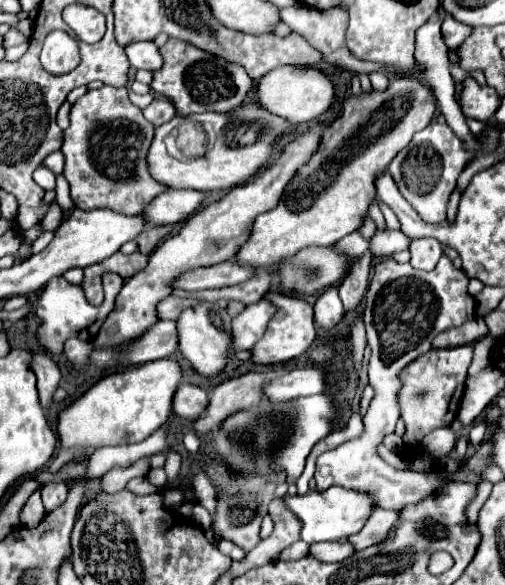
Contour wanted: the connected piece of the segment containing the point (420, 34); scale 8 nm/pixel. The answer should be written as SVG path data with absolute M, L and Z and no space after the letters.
M432 17L424 27L420 27L420 31L416 31L416 61L420 61L426 71L424 71L424 83L428 83L434 91L436 91L436 99L438 99L438 109L444 113L446 117L446 123L454 129L454 133L466 143L466 147L474 153L480 155L478 151L478 145L472 137L472 133L468 131L468 125L466 125L466 119L464 119L464 113L460 111L458 103L454 101L454 79L450 75L450 63L448 63L448 47L442 39L442 33L440 33L440 25L442 25L442 19L440 17Z

